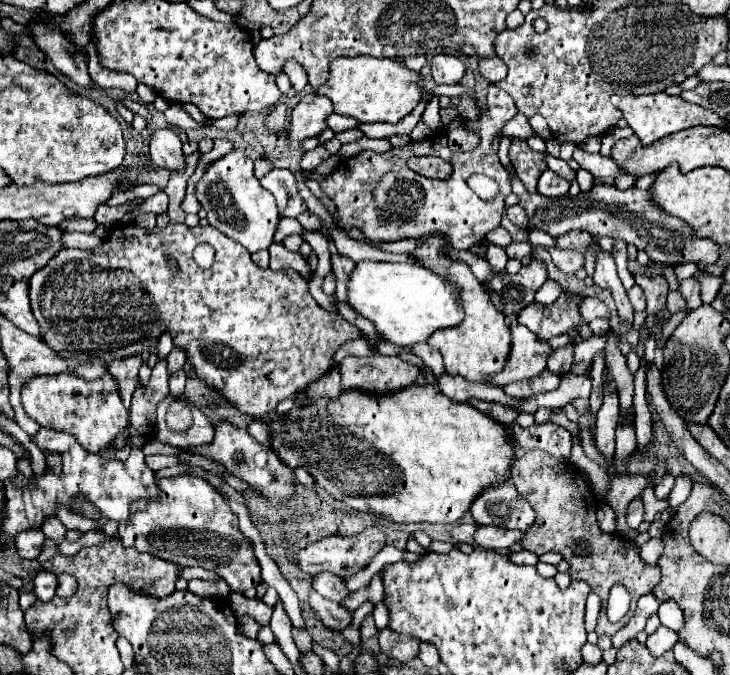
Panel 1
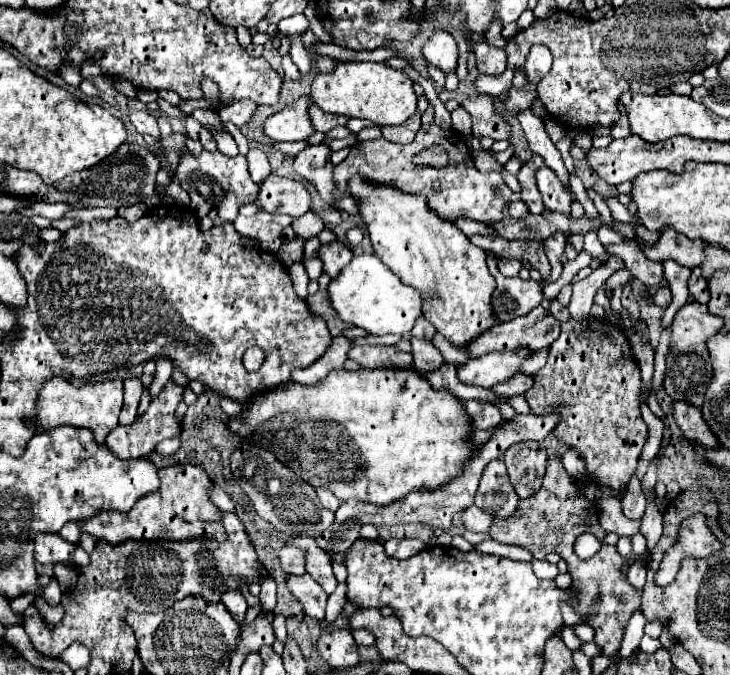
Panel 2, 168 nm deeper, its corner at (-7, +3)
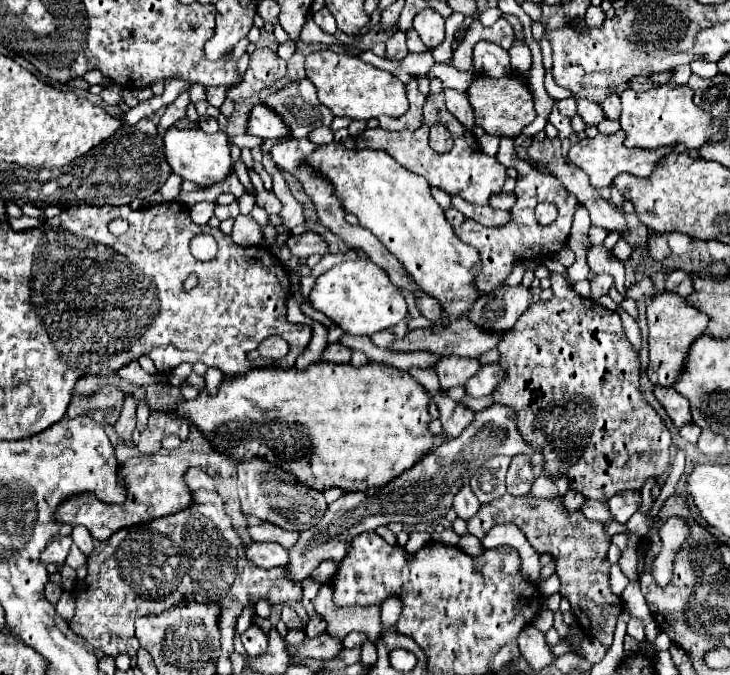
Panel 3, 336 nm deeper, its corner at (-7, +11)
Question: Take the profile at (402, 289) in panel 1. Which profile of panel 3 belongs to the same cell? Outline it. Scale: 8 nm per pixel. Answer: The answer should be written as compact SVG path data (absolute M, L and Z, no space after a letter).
M369 257L343 261L317 277L309 301L317 311L325 313L349 335L373 335L397 325L407 315L407 301L403 291L393 285L387 271L375 265Z

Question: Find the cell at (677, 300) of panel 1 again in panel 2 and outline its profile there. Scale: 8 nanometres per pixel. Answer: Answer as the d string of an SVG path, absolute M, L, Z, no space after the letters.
M659 287L653 295L653 303L659 307L667 307L671 303L671 289L669 287Z

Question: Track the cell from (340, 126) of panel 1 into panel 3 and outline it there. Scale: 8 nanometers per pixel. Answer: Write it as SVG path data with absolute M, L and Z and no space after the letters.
M309 79L287 83L281 91L269 95L265 105L277 111L295 137L307 137L319 125L331 125L335 115L319 103L315 87Z

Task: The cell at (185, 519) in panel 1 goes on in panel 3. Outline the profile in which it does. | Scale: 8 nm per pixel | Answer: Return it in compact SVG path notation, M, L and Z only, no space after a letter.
M155 453L153 457L127 459L121 465L121 477L125 479L127 485L127 501L123 505L109 505L98 500L93 494L84 493L65 501L61 509L57 509L57 517L61 523L85 525L89 533L99 541L109 539L117 529L147 523L151 519L159 519L165 515L173 515L185 509L185 505L191 505L193 495L185 483L187 469L189 467L185 463L173 461L169 455L161 455L161 453Z

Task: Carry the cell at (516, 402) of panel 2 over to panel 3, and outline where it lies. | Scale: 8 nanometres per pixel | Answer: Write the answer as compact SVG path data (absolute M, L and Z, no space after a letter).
M487 395L483 397L473 398L467 396L467 399L459 400L459 403L463 403L463 405L467 405L469 409L475 412L479 412L481 410L486 409L494 404L492 395Z

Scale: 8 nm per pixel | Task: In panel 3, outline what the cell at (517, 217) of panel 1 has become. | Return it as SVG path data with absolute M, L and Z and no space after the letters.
M499 193L495 197L491 197L491 207L493 209L503 209L503 211L511 211L515 205L515 195L513 193Z

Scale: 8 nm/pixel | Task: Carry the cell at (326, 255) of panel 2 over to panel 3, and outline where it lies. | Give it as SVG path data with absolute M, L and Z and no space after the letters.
M307 231L303 235L289 235L287 245L289 245L291 253L299 259L307 259L309 255L315 255L315 253L319 253L319 255L331 253L325 239L313 231Z

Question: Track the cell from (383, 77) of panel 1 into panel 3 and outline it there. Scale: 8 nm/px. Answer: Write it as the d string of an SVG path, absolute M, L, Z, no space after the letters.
M331 49L315 51L305 61L307 79L315 85L319 101L333 111L333 115L347 115L353 119L371 119L379 115L401 117L407 113L405 85L389 71L377 69L359 57L335 53Z

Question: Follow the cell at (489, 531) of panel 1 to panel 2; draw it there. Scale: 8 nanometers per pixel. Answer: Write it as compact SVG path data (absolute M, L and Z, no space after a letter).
M471 505L471 507L467 507L467 509L463 511L463 525L465 525L465 529L469 529L469 531L487 533L491 521L493 521L493 519L489 517L489 513L477 509L475 505Z

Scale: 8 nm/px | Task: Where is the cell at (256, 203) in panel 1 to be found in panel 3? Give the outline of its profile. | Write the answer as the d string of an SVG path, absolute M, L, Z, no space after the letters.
M169 129L163 137L165 141L165 157L167 163L171 165L171 169L199 185L199 187L209 187L217 181L225 181L231 173L233 173L233 163L231 163L231 155L229 155L229 141L227 135L217 131L217 133L203 133L201 129Z

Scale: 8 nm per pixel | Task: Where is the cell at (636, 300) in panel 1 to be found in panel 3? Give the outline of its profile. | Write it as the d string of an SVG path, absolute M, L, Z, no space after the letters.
M599 274L595 279L590 281L592 297L598 300L601 295L608 294L613 287L614 282L612 276L608 274Z

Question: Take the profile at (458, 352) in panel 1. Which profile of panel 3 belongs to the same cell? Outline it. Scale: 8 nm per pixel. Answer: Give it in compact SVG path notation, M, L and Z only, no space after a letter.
M339 143L321 145L311 157L307 157L307 163L323 173L333 185L335 195L343 201L343 207L347 213L357 215L359 225L369 229L413 275L417 285L439 301L441 309L451 317L457 319L461 315L469 315L469 309L479 299L479 289L475 289L473 281L477 279L477 273L481 273L481 255L471 245L465 245L445 219L443 209L431 195L431 187L425 181L425 177L415 175L407 169L403 169L393 157L389 157L385 151L371 151L371 149L345 149Z

